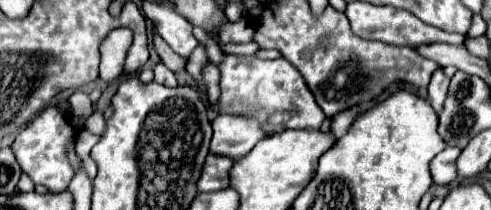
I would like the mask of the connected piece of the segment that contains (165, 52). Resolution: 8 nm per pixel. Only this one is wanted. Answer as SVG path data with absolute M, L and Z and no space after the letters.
M153 35L153 49L157 51L159 59L161 59L171 71L183 71L183 69L185 69L187 61L181 59L177 53L173 53L171 47L169 47L159 35Z

